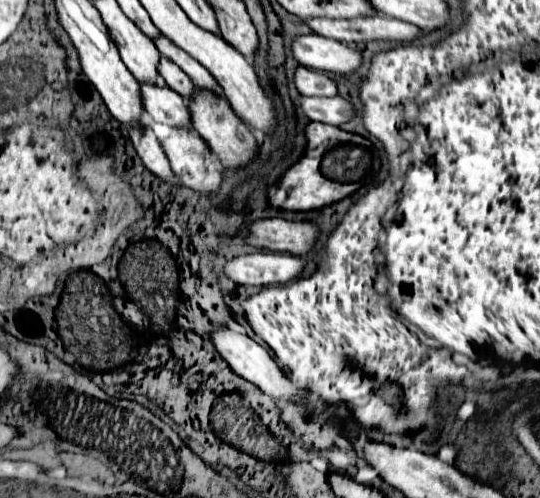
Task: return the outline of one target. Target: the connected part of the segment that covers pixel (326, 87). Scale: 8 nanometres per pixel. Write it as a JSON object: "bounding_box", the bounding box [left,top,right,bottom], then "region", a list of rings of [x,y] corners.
{"bounding_box":[293,66,337,96],"region":[[[305,66],[295,68],[293,84],[303,96],[335,96],[337,94],[337,86],[329,76],[321,72],[313,72]]]}

